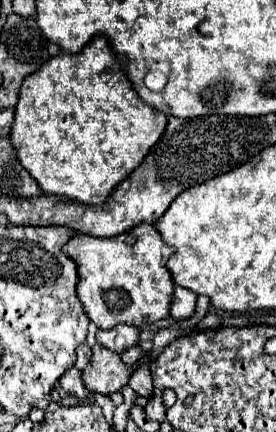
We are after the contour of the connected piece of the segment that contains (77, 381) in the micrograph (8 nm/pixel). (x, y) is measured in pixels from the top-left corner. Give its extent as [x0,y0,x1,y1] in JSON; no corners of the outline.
[59,367,93,399]

